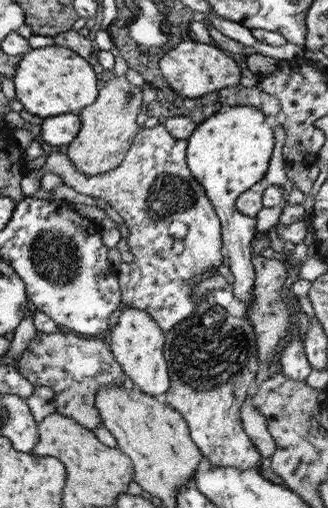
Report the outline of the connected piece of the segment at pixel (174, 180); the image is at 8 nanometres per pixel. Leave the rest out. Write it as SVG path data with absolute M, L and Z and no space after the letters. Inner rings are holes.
M159 122L153 128L141 128L135 134L123 160L113 170L86 177L74 169L74 164L65 153L59 153L55 148L47 154L47 160L45 159L45 164L41 167L41 172L56 174L75 192L101 198L121 216L129 232L126 244L134 256L131 263L121 263L117 266L121 304L126 304L128 308L144 310L163 332L193 312L193 301L189 299L192 278L205 271L215 271L225 261L220 237L220 220L203 187L191 176L187 168L186 146L186 140L171 138Z

